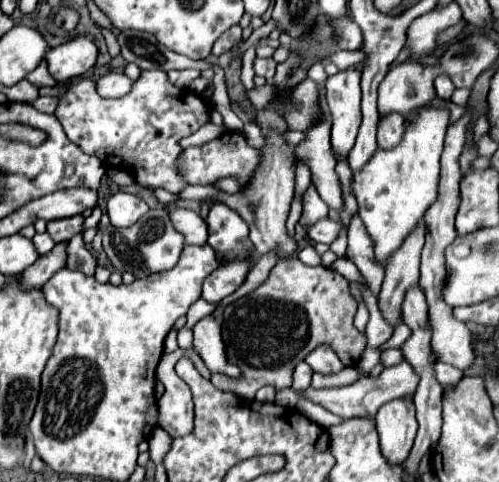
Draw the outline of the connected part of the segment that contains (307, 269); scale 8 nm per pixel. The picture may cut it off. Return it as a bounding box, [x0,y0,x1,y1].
[213,256,367,400]

